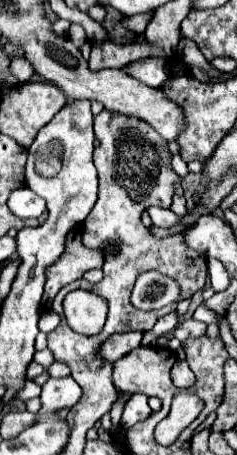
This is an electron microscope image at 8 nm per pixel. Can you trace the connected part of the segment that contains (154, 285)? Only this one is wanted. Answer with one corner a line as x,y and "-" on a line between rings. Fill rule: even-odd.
155,270
139,274
131,292
131,304
139,310
157,310
179,300
179,284
175,284
175,278
163,276

